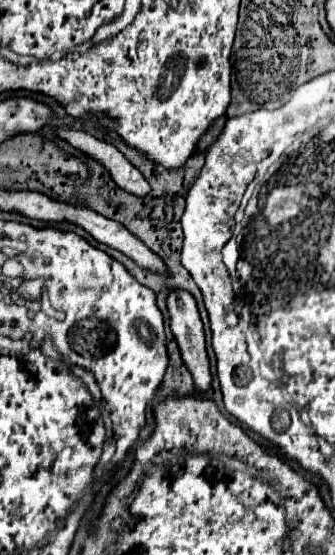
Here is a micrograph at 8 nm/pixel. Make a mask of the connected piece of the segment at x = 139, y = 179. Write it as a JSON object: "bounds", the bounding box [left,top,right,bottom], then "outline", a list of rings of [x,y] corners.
{"bounds":[57,130,151,196],"outline":[[[61,130],[57,132],[61,138],[69,140],[75,148],[81,148],[89,156],[97,158],[113,176],[117,186],[121,186],[127,192],[133,192],[137,196],[145,196],[151,188],[143,174],[113,146],[107,142],[101,142],[81,130]]]}

